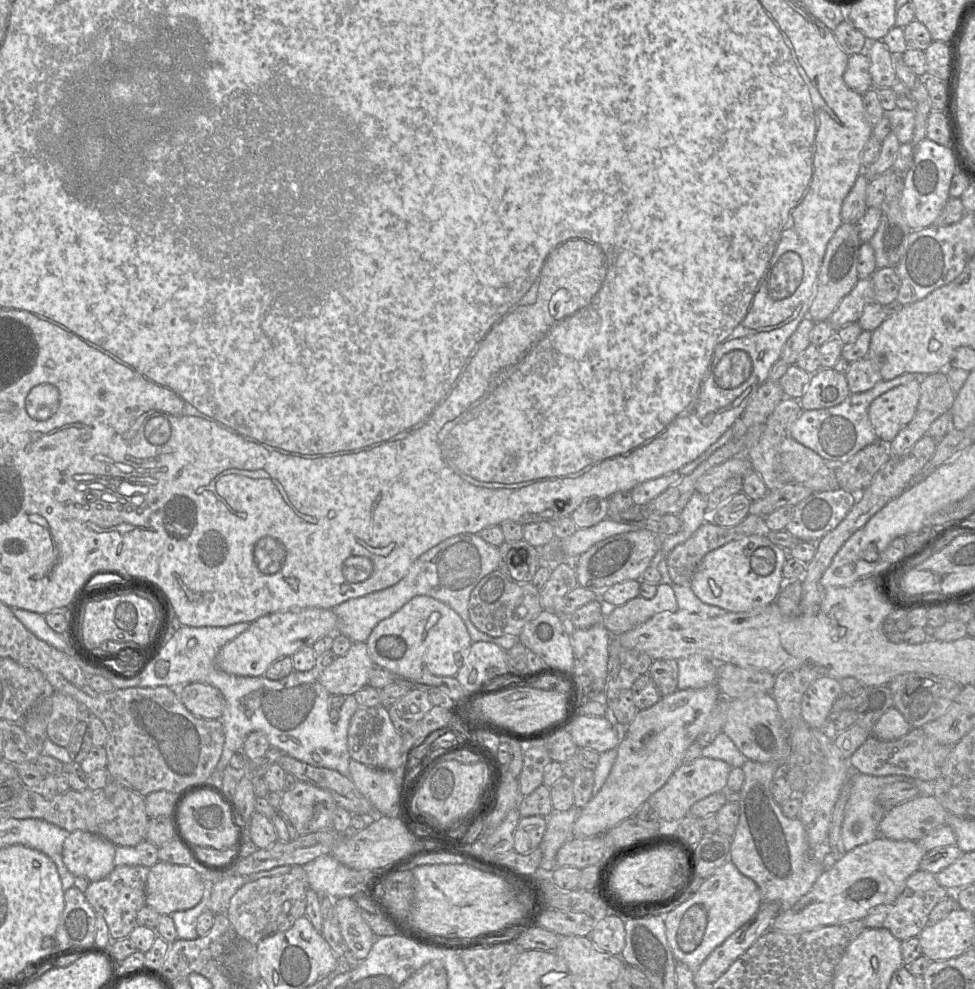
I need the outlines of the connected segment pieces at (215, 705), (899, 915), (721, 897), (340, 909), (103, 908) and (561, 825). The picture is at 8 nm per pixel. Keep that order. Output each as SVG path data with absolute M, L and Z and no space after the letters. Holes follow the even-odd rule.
M189 683L178 689L183 705L195 716L219 719L224 709L221 691L206 683Z
M917 870L907 878L904 888L892 903L872 908L862 921L866 928L885 928L900 942L903 942L922 932L928 925L928 917L932 909L949 893L954 892L941 886L935 874Z
M727 860L692 896L664 916L667 941L676 962L696 970L715 948L756 914L762 903L757 884Z
M352 897L333 899L341 935L353 955L363 961L367 957L374 941L379 937L375 936L369 925L362 918ZM355 945L361 952L356 953L354 951Z
M121 865L115 866L108 876L99 880L90 882L84 895L90 903L96 914L102 915L107 923L111 941L128 938L132 930L137 925L137 913L146 905L146 882L149 868L142 865L129 866Z
M572 807L568 811L553 812L547 818L547 827L540 844L542 861L540 868L553 871L559 849L572 837L572 827L580 809Z

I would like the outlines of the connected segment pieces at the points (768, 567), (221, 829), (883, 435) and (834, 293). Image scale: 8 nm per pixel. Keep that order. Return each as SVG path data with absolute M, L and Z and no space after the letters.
M764 532L750 534L709 552L697 568L690 587L703 603L727 612L762 609L776 601L787 582L782 575L787 557L787 551L773 544Z
M208 790L191 794L184 800L177 825L186 840L210 849L224 849L235 840L236 830L228 806Z
M920 381L894 387L870 404L868 415L882 443L889 444L914 417L920 399Z
M842 223L829 240L818 273L816 291L808 310L808 317L814 322L827 321L840 301L850 293L859 280L857 262L861 244L857 225L851 223Z

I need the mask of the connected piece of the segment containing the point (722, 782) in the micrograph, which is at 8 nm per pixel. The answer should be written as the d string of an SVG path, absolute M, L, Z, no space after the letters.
M699 757L690 763L682 763L647 802L654 808L661 820L669 825L675 825L689 815L690 808L696 802L726 789L731 768L722 760L706 757Z

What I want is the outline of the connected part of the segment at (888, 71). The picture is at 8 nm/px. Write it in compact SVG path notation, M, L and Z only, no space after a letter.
M882 40L868 42L865 52L870 59L869 73L873 87L876 89L891 88L897 81L893 66L893 54Z

